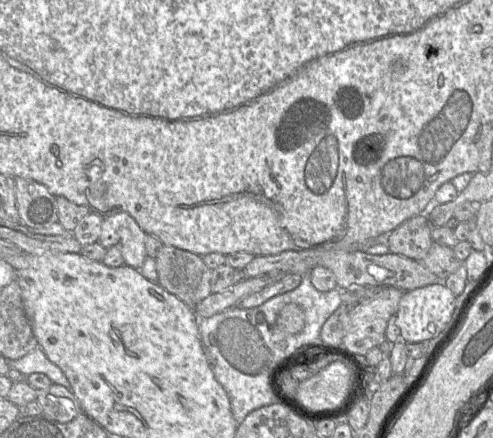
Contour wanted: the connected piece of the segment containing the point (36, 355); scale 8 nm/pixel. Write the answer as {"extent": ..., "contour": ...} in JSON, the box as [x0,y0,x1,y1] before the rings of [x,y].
{"extent":[8,347,71,389],"contour":[[[36,347],[34,350],[19,359],[8,360],[8,363],[10,369],[16,369],[24,376],[33,373],[44,373],[53,383],[71,389],[71,385],[66,375],[55,363],[50,361],[41,347]]]}

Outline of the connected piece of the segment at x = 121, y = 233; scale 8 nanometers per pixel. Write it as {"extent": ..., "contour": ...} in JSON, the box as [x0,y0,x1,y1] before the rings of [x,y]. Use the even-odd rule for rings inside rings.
{"extent":[98,212,147,269],"contour":[[[117,212],[103,218],[98,242],[106,249],[119,246],[126,265],[140,269],[147,257],[146,232],[127,212]]]}

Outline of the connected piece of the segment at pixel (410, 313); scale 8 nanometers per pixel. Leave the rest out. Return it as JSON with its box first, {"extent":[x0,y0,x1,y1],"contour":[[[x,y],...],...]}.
{"extent":[396,282,456,343],"contour":[[[443,282],[404,292],[396,312],[401,340],[406,343],[418,343],[436,337],[451,321],[455,308],[456,295]]]}

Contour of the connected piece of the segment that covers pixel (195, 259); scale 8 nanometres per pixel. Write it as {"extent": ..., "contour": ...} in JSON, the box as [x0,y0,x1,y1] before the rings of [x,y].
{"extent":[155,245,212,308],"contour":[[[164,245],[155,260],[160,286],[190,308],[212,294],[211,269],[202,256]]]}

